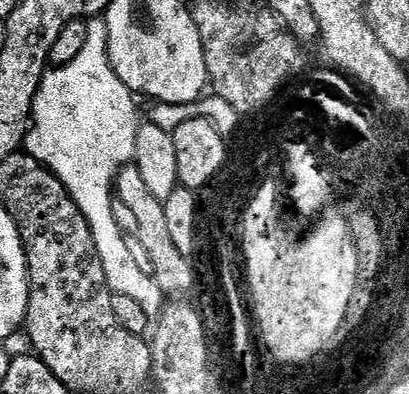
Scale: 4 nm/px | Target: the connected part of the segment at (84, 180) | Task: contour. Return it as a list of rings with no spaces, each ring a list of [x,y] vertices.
[[[95,20],[89,26],[87,41],[78,54],[54,68],[58,69],[51,68],[47,72],[34,97],[32,124],[24,142],[25,152],[62,181],[86,216],[102,260],[107,288],[128,295],[147,311],[161,310],[164,305],[162,289],[145,268],[142,270],[138,266],[133,251],[126,246],[128,241],[116,216],[116,201],[112,196],[118,170],[135,160],[140,123],[134,110],[135,94],[119,79],[118,70],[110,66],[105,20]]]

